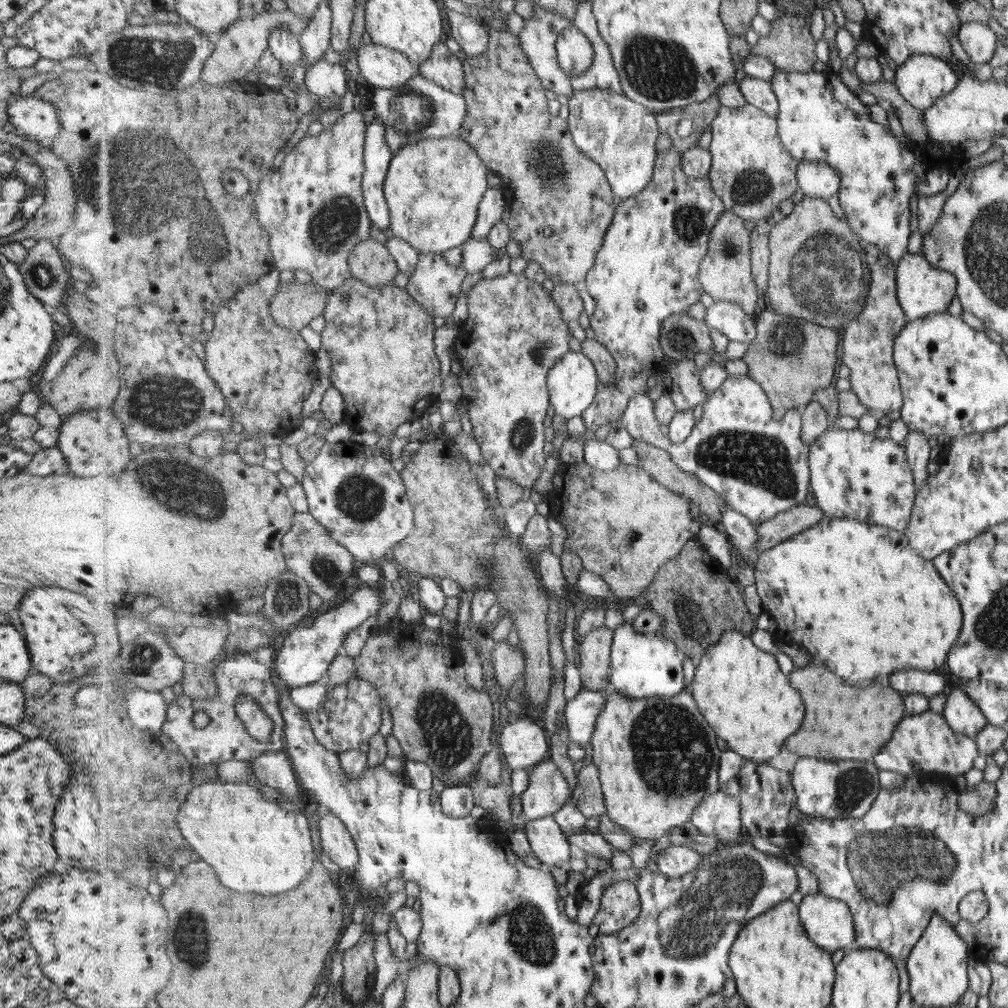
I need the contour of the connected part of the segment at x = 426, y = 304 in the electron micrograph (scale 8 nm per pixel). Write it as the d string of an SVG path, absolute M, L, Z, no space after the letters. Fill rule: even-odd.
M420 253L415 270L409 276L407 285L411 297L414 297L433 317L441 317L444 320L451 317L455 312L455 304L457 298L461 296L461 286L468 272L463 267L449 264L444 253Z

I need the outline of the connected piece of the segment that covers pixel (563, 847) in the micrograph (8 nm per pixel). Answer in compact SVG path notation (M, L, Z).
M554 816L525 823L528 842L543 867L564 868L571 860L571 846L560 826Z

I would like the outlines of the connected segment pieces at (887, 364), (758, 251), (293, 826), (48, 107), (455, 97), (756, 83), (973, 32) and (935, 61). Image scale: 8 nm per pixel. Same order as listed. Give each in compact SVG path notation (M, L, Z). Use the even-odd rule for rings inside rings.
M865 243L864 247L867 248L867 264L871 264L871 293L867 296L867 307L863 308L863 313L841 330L843 348L841 361L850 369L851 390L872 410L872 414L881 419L885 412L901 410L904 405L905 396L899 371L894 362L894 342L909 321L897 296L898 263L891 260L886 251L882 252L870 243Z
M791 199L784 200L777 210L773 210L771 216L756 220L755 226L751 231L752 272L759 286L760 293L763 295L767 294L771 279L772 252L770 251L770 235L774 227L794 211L795 206L796 204Z
M213 781L196 786L188 794L179 812L179 826L183 835L217 872L223 884L237 892L283 894L306 878L315 864L315 848L311 838L308 812L287 812L275 802L267 802L259 788L240 783Z
M35 92L25 97L19 94L13 97L6 107L6 115L16 136L39 145L50 145L59 132L59 121L52 104L35 97Z
M422 74L411 78L405 87L376 89L373 102L375 118L386 124L386 139L395 153L407 144L421 143L422 140L458 137L457 133L468 117L468 104L464 96L427 80Z
M741 75L737 81L741 87L741 93L745 95L747 102L763 109L768 115L777 118L779 112L779 101L771 81L764 81Z
M963 23L957 30L958 41L973 64L985 64L993 56L997 37L983 23Z
M913 55L895 71L898 90L913 106L927 110L935 101L954 91L957 76L942 58Z

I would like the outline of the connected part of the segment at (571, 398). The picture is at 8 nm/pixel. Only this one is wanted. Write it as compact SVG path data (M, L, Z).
M569 351L549 375L550 404L559 416L582 416L594 403L600 378L594 362L581 351Z

